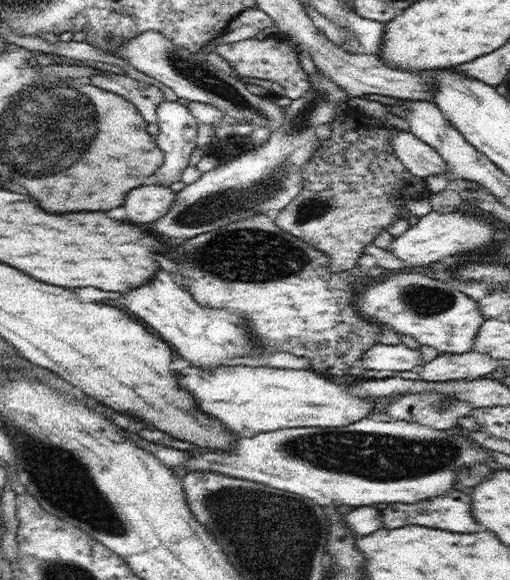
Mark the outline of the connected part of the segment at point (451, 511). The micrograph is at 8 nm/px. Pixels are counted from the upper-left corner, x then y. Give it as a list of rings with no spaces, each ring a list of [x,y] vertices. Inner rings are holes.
[[[449,490],[443,496],[413,504],[389,503],[383,510],[383,522],[385,522],[385,528],[401,528],[405,524],[419,524],[419,526],[441,528],[441,530],[449,530],[449,532],[475,532],[475,528],[477,528],[477,522],[471,516],[471,496],[467,496],[459,490]]]

